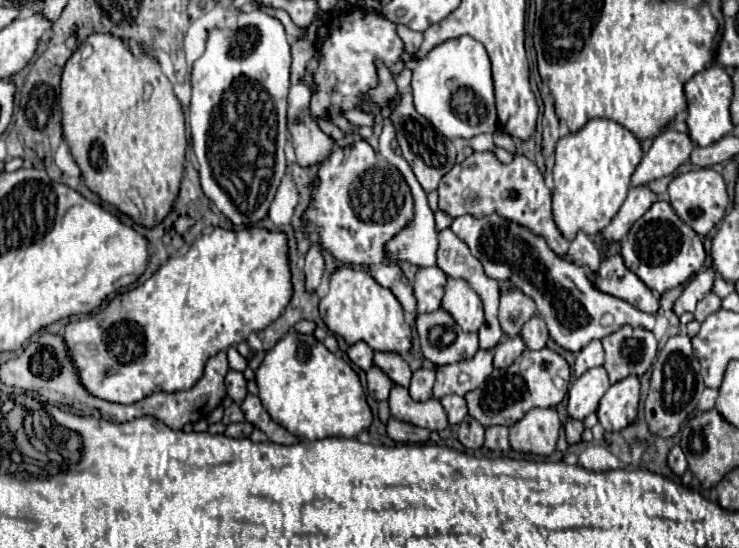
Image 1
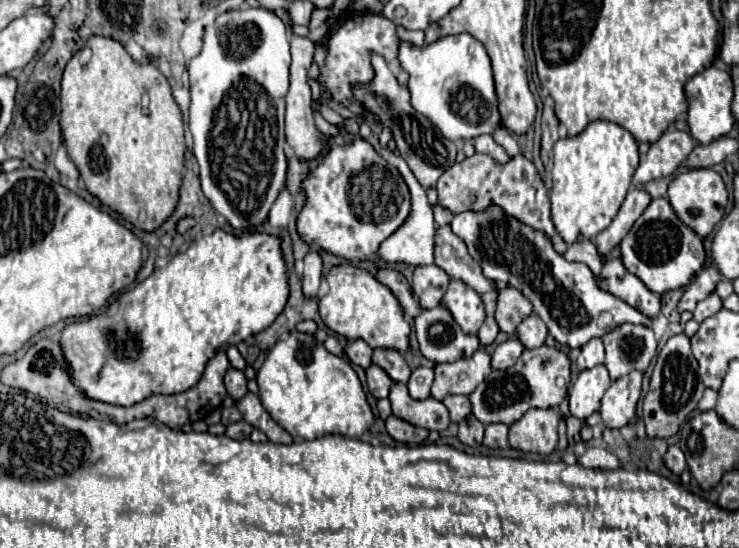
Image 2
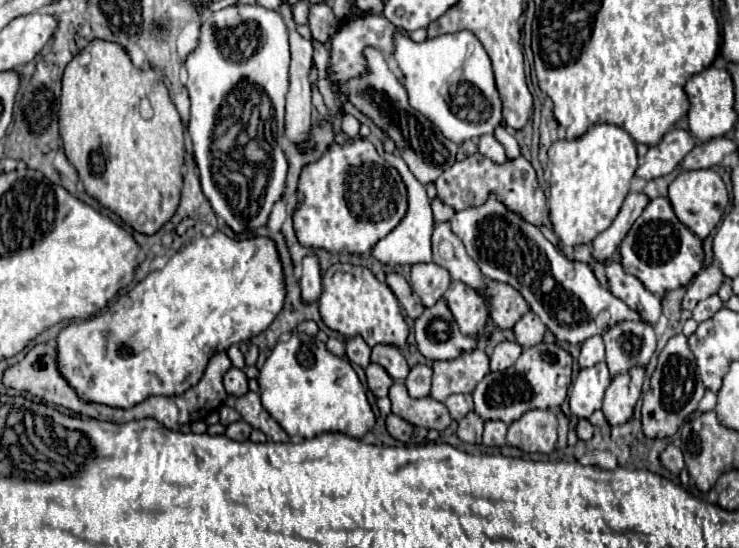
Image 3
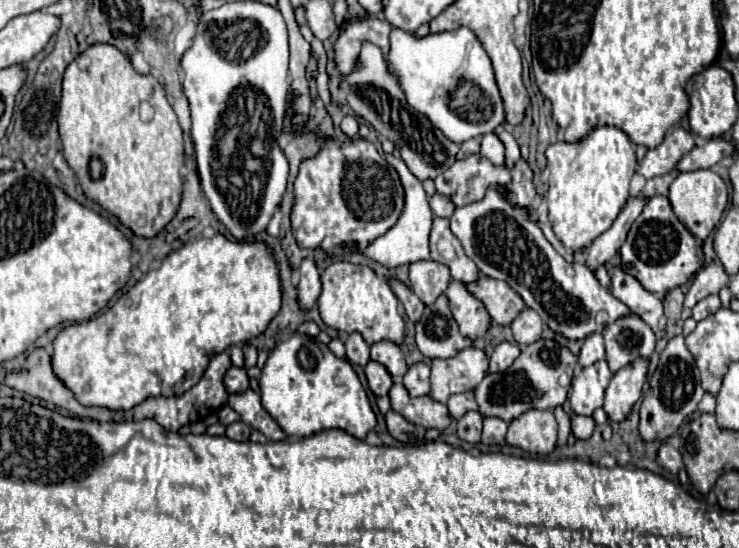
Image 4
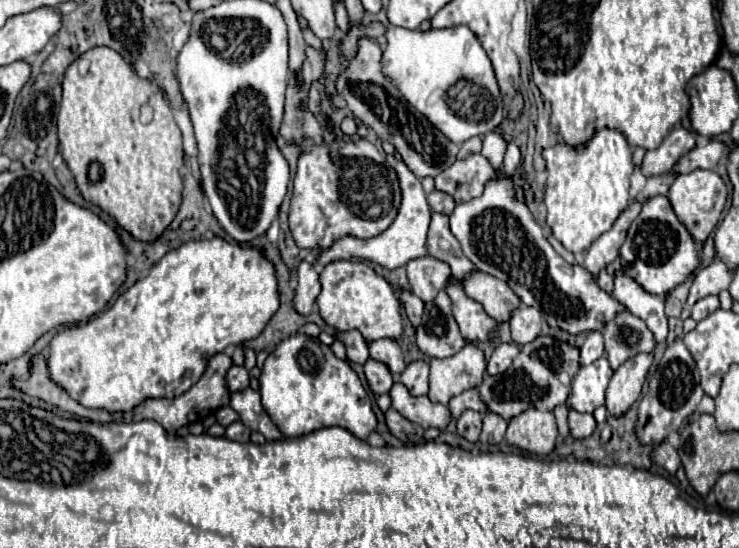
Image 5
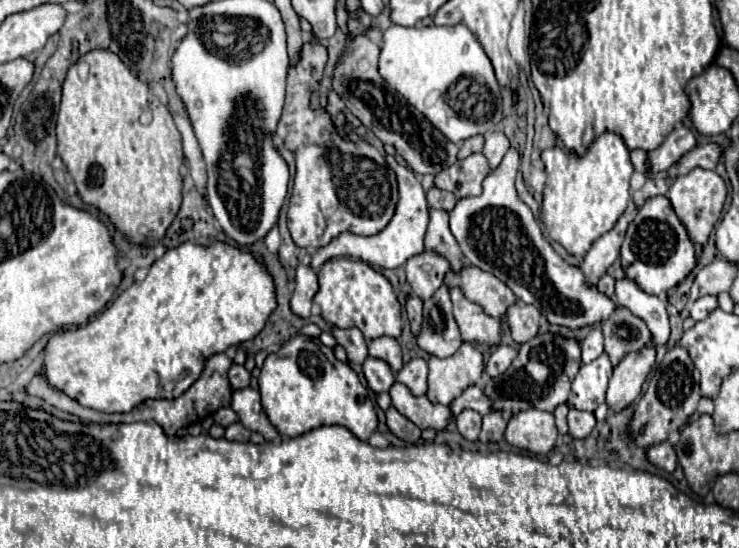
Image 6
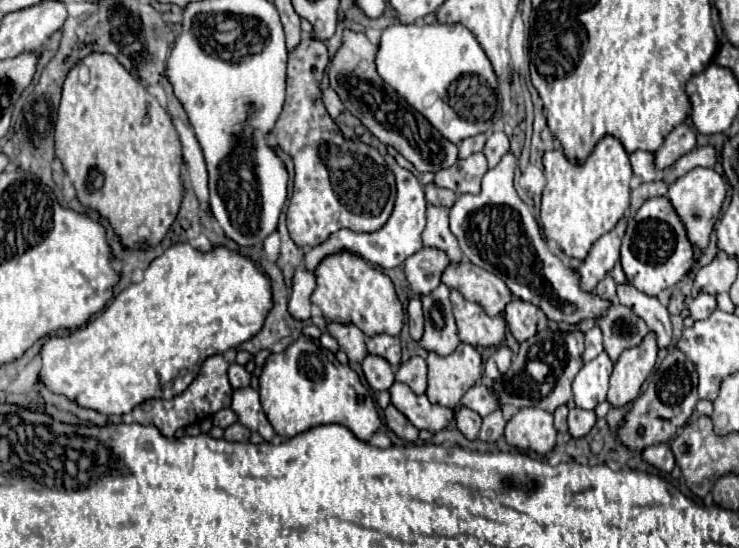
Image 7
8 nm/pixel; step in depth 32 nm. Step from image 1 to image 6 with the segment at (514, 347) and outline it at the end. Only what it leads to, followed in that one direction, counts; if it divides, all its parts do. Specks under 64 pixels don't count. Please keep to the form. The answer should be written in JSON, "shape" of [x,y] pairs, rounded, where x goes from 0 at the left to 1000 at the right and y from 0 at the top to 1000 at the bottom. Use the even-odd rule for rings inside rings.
{"shape":[[[685,628],[671,631],[671,639],[666,642],[663,657],[658,661],[658,682],[660,682],[663,690],[671,690],[671,686],[682,682],[682,679],[687,675],[687,668],[693,664],[696,650],[698,650],[698,639],[696,639],[696,635],[690,635],[690,631],[685,631]]]}

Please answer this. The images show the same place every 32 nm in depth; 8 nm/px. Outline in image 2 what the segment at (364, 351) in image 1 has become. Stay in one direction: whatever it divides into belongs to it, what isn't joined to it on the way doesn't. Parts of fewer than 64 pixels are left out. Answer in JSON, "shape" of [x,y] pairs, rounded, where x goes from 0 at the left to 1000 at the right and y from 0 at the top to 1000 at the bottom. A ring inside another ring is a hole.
{"shape":[[[493,620],[471,624],[468,650],[474,653],[474,661],[479,661],[479,664],[484,664],[490,672],[498,672],[503,664],[503,635]]]}

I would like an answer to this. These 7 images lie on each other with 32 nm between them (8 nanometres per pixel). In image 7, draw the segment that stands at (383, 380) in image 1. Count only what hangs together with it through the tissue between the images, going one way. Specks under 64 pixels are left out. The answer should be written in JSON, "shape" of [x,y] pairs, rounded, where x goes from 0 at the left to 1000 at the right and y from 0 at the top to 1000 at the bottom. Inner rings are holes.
{"shape":[[[498,646],[493,657],[490,657],[490,675],[493,675],[493,686],[501,701],[501,708],[517,715],[517,712],[525,712],[530,701],[533,701],[533,679],[530,679],[530,668],[525,664],[525,657],[514,653],[514,650],[503,650]]]}

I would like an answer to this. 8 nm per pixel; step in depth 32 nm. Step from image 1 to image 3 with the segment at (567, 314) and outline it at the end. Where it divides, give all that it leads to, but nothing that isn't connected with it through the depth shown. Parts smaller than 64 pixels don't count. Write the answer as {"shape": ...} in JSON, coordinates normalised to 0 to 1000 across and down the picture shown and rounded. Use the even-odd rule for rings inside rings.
{"shape":[[[671,358],[644,380],[628,380],[609,401],[612,423],[625,438],[633,467],[663,511],[677,511],[698,526],[755,620],[785,628],[804,609],[815,609],[842,584],[866,584],[866,573],[812,522],[801,489],[790,478],[766,474],[725,416],[704,391],[682,380]]]}

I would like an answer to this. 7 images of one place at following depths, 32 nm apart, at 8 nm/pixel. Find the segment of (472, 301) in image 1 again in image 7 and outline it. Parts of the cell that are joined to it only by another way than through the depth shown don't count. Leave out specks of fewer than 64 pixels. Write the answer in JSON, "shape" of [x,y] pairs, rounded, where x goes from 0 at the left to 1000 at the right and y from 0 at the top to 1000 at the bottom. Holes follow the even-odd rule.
{"shape":[[[620,529],[609,533],[609,551],[614,562],[614,580],[625,624],[652,635],[677,631],[682,624],[682,569],[677,569],[677,577],[660,577],[655,562],[650,562],[650,555],[633,551]]]}

